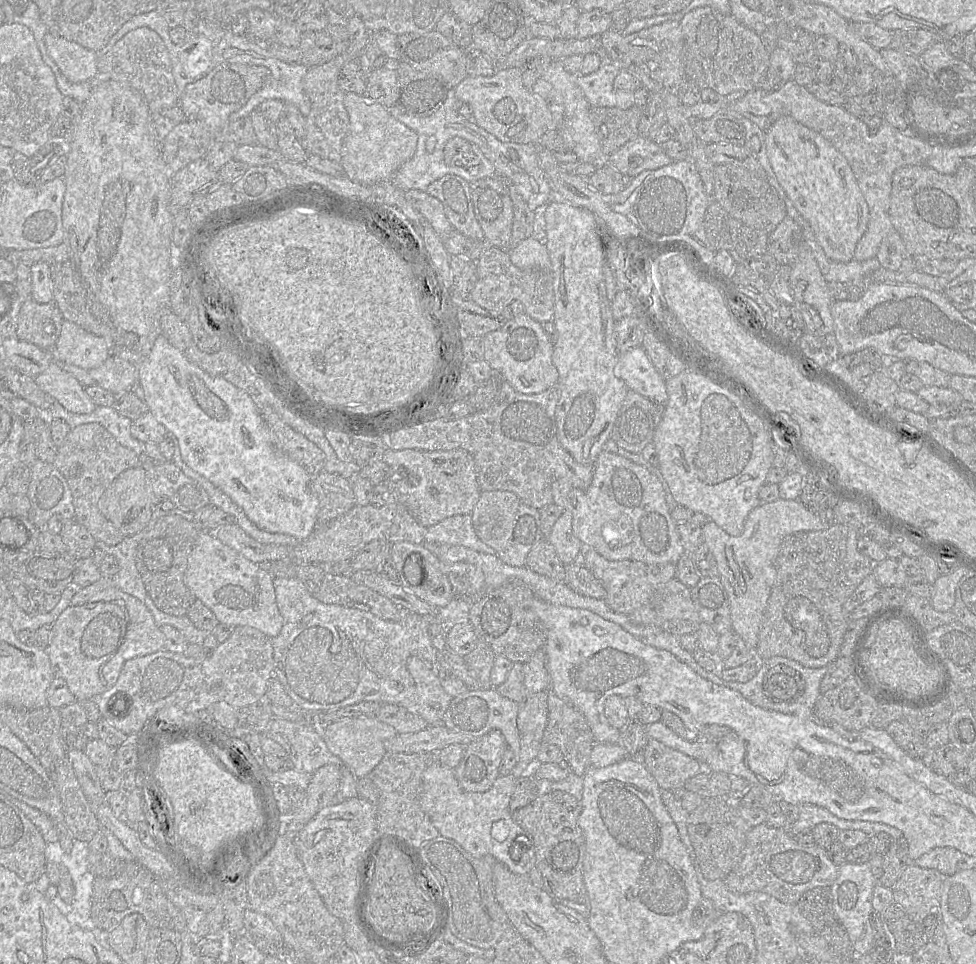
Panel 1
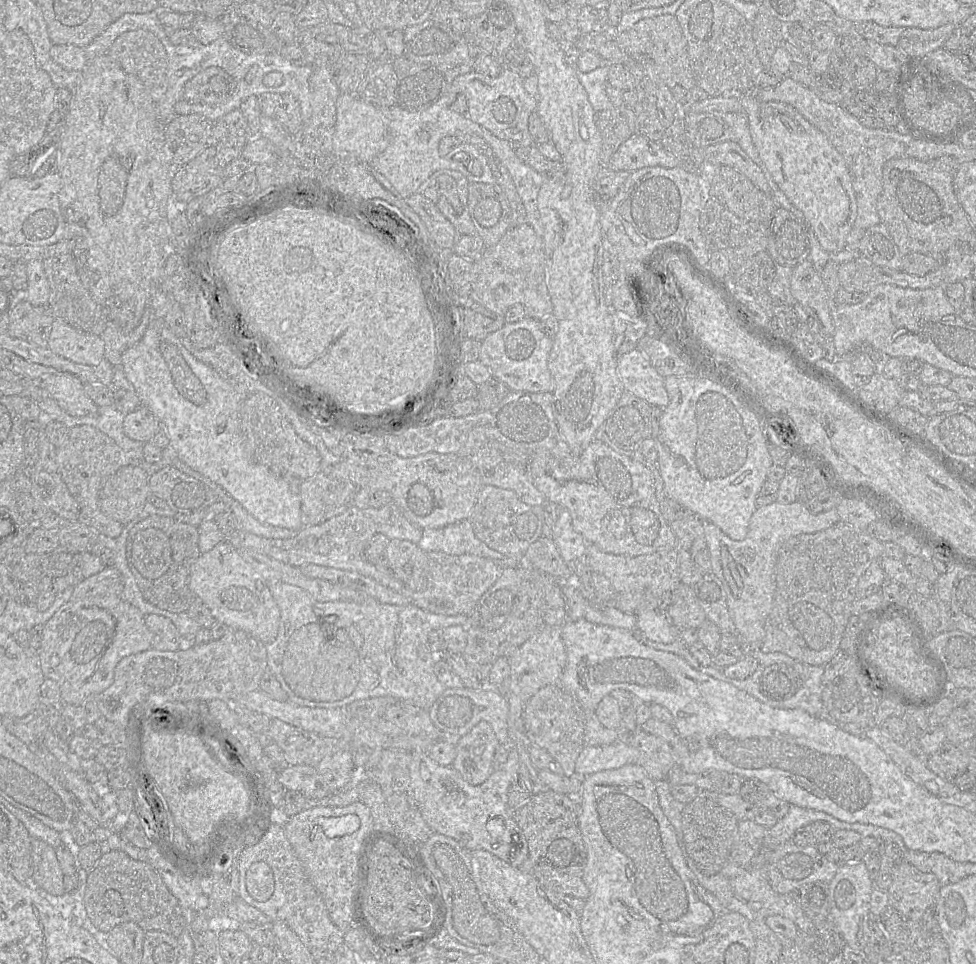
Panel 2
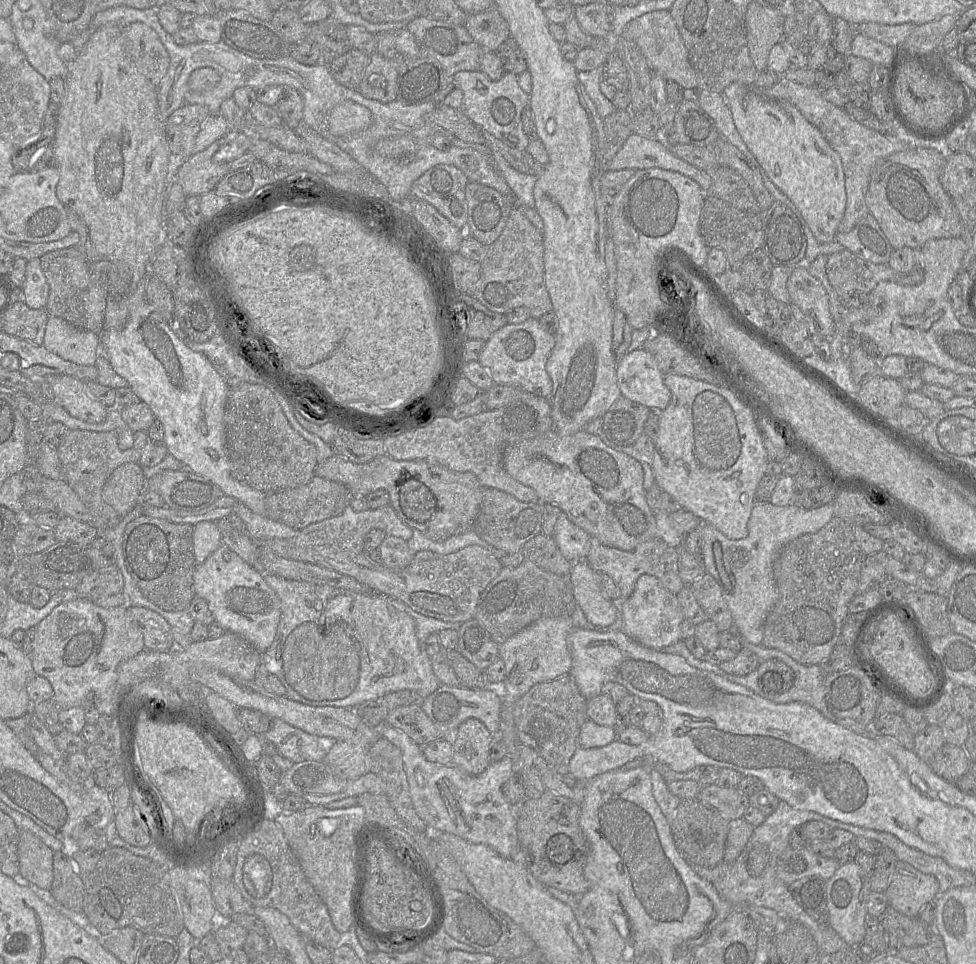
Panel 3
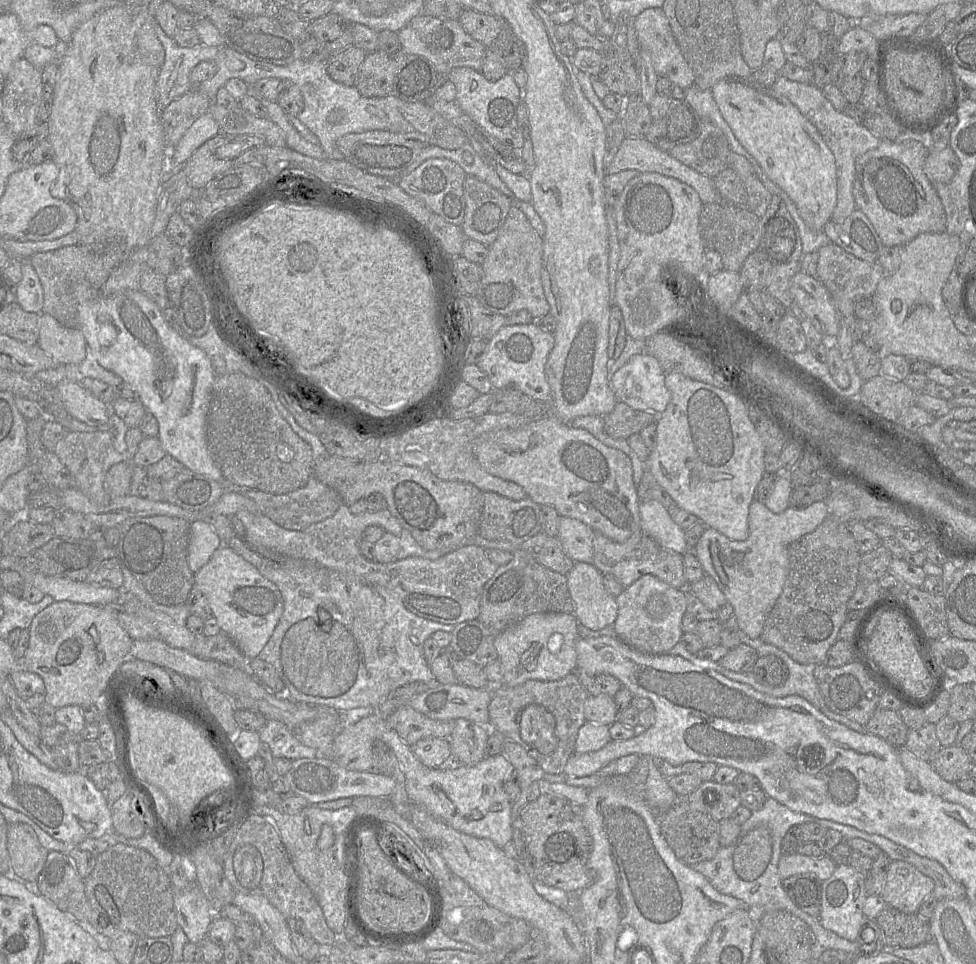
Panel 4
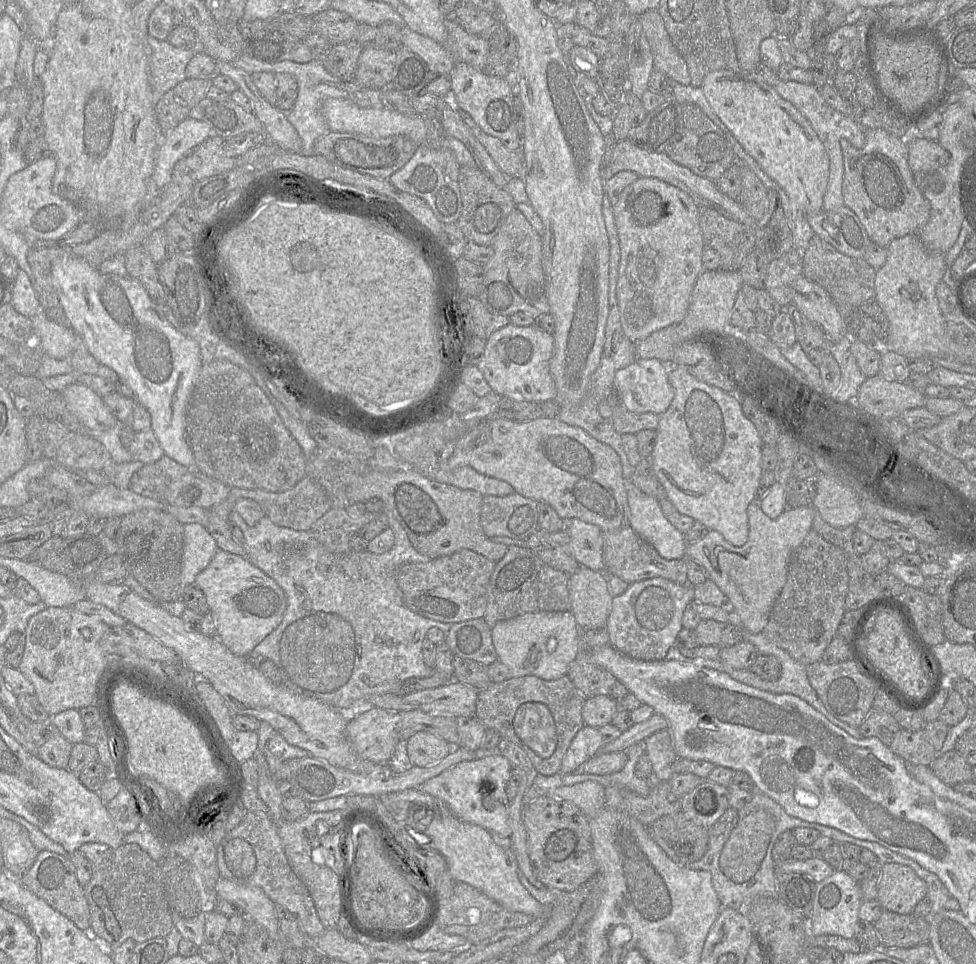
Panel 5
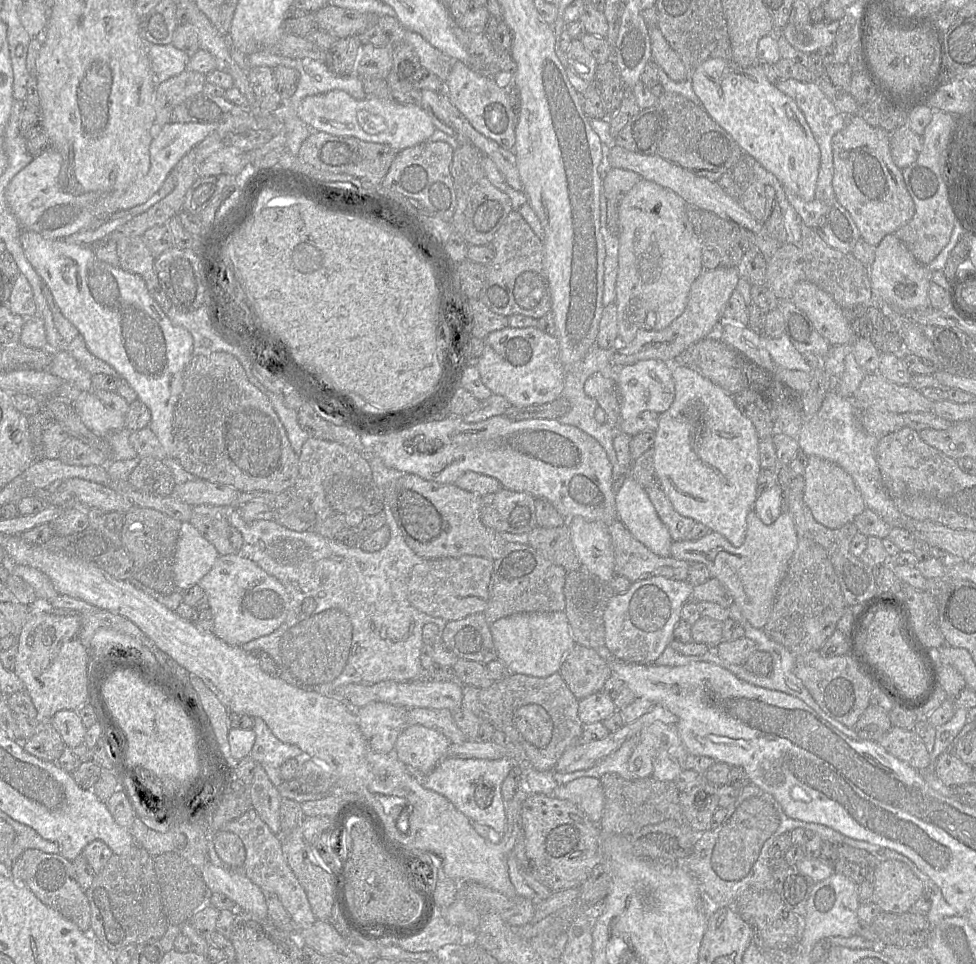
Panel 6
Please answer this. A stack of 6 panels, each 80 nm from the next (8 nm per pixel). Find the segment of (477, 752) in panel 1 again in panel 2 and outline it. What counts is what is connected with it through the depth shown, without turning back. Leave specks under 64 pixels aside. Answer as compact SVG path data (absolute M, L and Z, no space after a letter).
M481 721L454 743L456 757L452 767L471 785L485 782L494 771L493 757L499 745L491 725Z

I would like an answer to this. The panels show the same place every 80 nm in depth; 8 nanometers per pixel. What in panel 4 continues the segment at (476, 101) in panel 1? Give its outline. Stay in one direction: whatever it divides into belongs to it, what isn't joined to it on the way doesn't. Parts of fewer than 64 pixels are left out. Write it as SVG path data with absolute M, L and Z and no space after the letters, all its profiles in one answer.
M469 67L452 68L446 76L456 88L455 103L470 119L487 134L499 142L514 149L521 149L525 139L517 123L517 106L523 99L523 92L516 85L512 73L499 80L487 80L481 71Z

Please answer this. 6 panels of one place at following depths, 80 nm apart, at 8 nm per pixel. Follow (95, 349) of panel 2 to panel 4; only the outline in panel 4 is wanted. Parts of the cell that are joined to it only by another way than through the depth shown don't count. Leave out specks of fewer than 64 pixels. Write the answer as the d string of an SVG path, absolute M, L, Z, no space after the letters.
M46 313L39 316L37 345L57 364L80 364L88 354L86 339L79 328L67 328Z

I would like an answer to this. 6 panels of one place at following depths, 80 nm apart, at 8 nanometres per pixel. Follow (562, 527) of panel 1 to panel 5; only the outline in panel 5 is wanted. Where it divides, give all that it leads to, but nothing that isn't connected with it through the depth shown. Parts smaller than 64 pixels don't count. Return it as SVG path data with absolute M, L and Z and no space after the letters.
M577 518L565 520L570 536L570 548L580 566L604 572L602 530Z

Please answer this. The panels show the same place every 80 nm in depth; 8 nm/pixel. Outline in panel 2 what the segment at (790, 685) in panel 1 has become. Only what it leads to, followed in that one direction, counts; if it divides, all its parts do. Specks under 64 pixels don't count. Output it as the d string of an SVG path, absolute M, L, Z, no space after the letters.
M775 663L764 668L760 678L760 691L775 703L796 694L802 685L798 672L791 666Z

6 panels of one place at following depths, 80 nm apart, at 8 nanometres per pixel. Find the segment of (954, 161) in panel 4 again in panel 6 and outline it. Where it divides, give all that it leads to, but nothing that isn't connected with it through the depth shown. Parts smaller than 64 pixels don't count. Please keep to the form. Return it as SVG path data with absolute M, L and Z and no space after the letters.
M904 124L890 133L890 152L895 165L904 169L912 165L922 150L922 137Z

